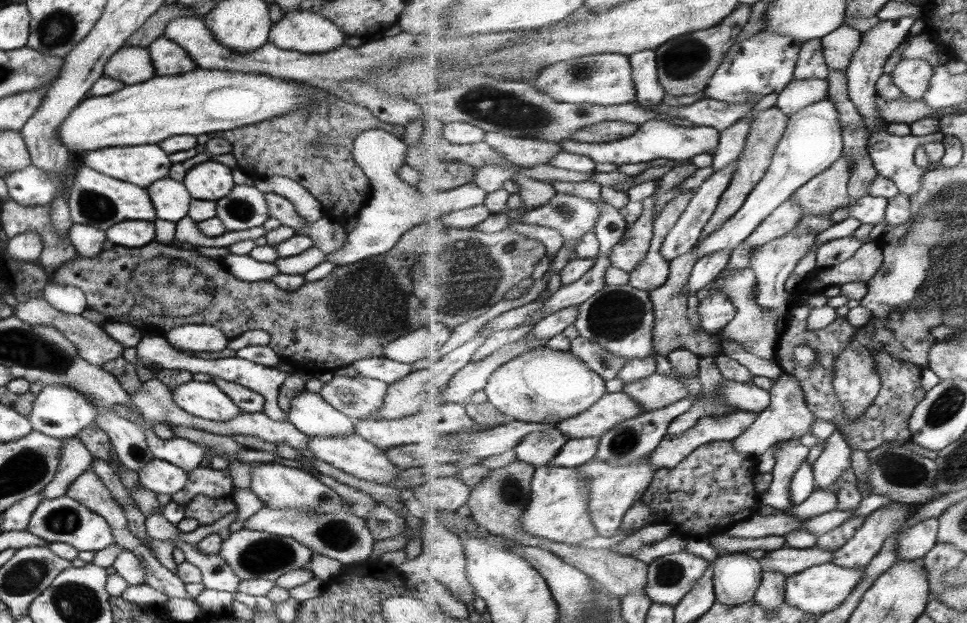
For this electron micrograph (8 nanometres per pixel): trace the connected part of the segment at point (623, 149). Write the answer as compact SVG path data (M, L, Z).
M649 120L640 125L639 130L622 140L615 140L609 143L585 143L571 140L565 140L560 145L562 151L568 151L574 154L583 154L583 156L592 157L596 163L621 164L646 163L648 165L662 162L664 160L687 162L693 156L709 153L715 154L720 142L720 131L711 126L678 126L671 124L666 120Z

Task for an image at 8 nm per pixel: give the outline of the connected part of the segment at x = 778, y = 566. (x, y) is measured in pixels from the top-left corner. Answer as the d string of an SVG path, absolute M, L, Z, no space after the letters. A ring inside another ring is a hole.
M782 546L780 549L767 551L760 559L762 568L767 572L782 572L786 577L803 572L819 564L833 562L834 552L821 547L792 548Z

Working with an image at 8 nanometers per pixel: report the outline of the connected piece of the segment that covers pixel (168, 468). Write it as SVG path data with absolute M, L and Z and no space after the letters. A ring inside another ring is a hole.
M155 458L136 473L140 486L155 494L172 495L179 492L188 477L184 470Z

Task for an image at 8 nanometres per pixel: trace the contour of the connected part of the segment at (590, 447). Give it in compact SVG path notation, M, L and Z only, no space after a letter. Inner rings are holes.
M599 437L568 439L562 451L550 462L553 466L580 467L595 458L599 448Z

